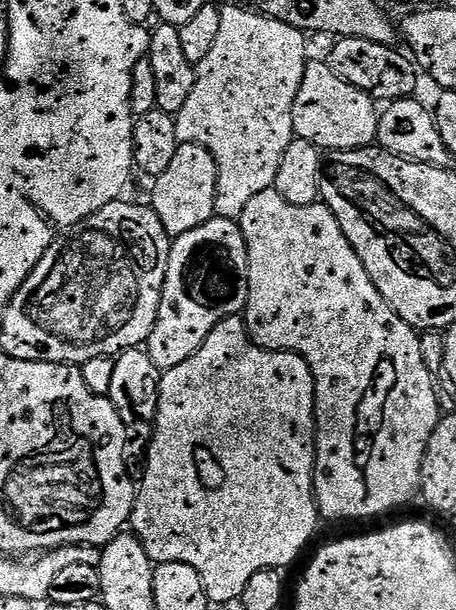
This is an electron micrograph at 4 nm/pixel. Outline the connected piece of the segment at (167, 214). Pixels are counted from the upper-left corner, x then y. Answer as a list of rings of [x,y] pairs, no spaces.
[[[190,139],[176,148],[170,167],[166,167],[166,171],[162,171],[162,175],[155,178],[151,185],[150,208],[158,215],[158,219],[162,219],[162,227],[173,239],[186,235],[186,231],[194,231],[194,227],[202,227],[202,223],[211,221],[216,216],[216,160],[206,147]]]

